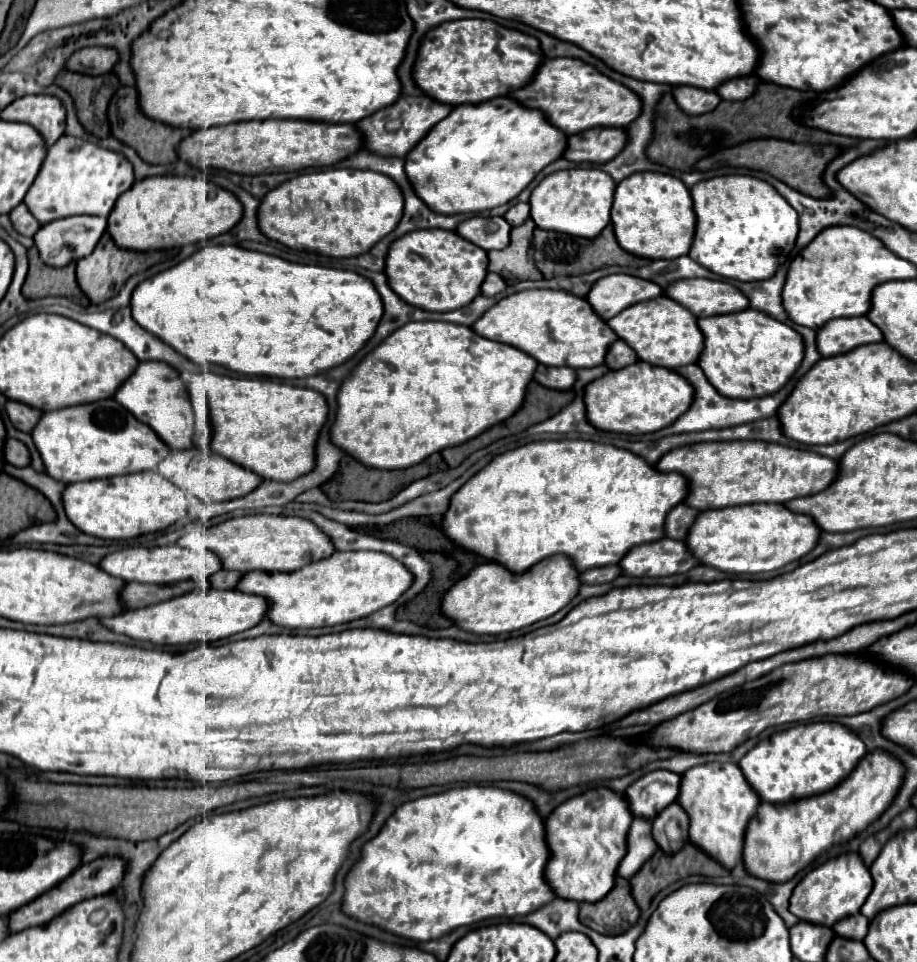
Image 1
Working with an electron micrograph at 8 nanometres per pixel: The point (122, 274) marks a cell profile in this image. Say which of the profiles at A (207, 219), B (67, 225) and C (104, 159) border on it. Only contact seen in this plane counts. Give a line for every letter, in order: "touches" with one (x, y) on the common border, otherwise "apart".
A: touches (126, 249)
B: touches (93, 249)
C: apart

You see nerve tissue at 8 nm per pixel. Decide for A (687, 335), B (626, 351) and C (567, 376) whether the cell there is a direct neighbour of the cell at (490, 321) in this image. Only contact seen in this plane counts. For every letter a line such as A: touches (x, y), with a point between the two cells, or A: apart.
A: touches (612, 329)
B: touches (608, 350)
C: touches (556, 366)

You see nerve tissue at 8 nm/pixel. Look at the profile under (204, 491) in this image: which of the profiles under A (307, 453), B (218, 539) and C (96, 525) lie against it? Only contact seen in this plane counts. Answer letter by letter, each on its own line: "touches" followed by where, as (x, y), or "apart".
A: touches (234, 462)
B: apart
C: touches (168, 479)

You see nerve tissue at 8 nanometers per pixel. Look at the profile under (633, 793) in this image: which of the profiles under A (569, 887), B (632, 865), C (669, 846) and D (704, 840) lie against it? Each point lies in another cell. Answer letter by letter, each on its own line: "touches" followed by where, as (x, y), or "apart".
A: touches (627, 808)
B: touches (643, 819)
C: touches (664, 809)
D: touches (679, 788)

